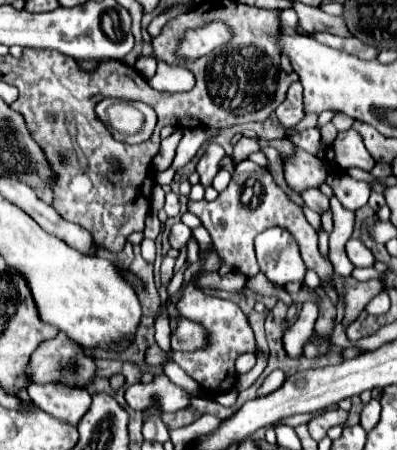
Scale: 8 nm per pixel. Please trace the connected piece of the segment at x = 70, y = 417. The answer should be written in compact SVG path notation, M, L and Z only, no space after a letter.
M61 381L29 385L27 393L39 409L71 425L77 425L77 421L87 413L87 407L91 405L91 395L87 389L71 387Z

